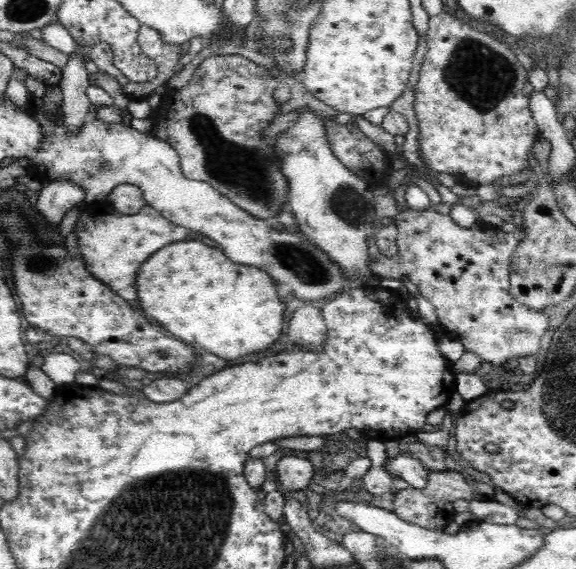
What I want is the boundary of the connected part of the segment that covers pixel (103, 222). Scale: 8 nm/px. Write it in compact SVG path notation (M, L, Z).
M148 204L137 214L123 214L111 207L102 210L93 205L80 214L73 231L78 238L78 251L89 274L124 298L141 316L144 316L144 312L137 301L136 287L139 267L165 244L182 241L189 236L187 228L166 220L158 210Z

